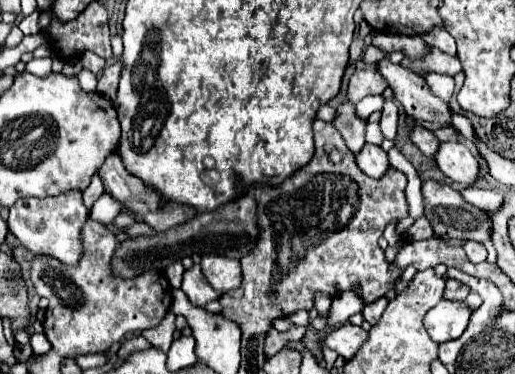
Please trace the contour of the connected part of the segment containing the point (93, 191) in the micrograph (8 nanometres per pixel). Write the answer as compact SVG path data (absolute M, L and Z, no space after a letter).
M95 175L93 181L91 181L91 185L83 191L83 205L85 205L87 209L91 209L93 203L95 203L101 195L103 195L103 183L101 183L99 175Z

